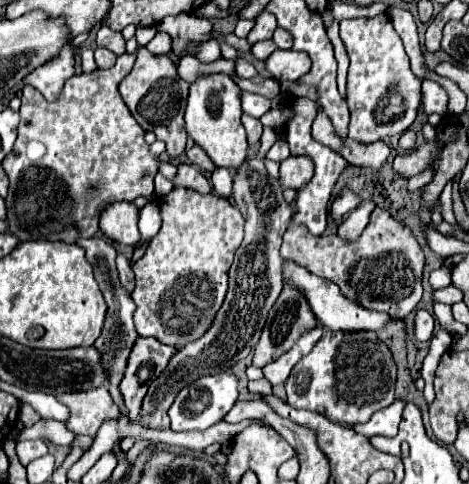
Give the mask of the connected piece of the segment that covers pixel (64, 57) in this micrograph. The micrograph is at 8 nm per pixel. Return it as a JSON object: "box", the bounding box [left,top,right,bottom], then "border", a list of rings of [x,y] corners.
{"box":[22,40,74,102],"border":[[[68,40],[66,46],[62,46],[62,50],[58,52],[58,56],[54,56],[54,60],[44,62],[36,70],[32,70],[26,78],[22,78],[22,84],[36,86],[48,102],[54,102],[62,94],[62,86],[66,84],[66,80],[72,76],[74,76],[74,48]]]}

